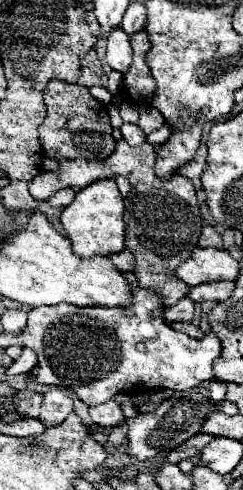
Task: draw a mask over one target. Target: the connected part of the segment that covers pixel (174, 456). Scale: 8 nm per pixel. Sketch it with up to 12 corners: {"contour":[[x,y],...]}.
{"contour":[[210,434],[192,436],[164,456],[164,464],[194,460],[212,440]]}

